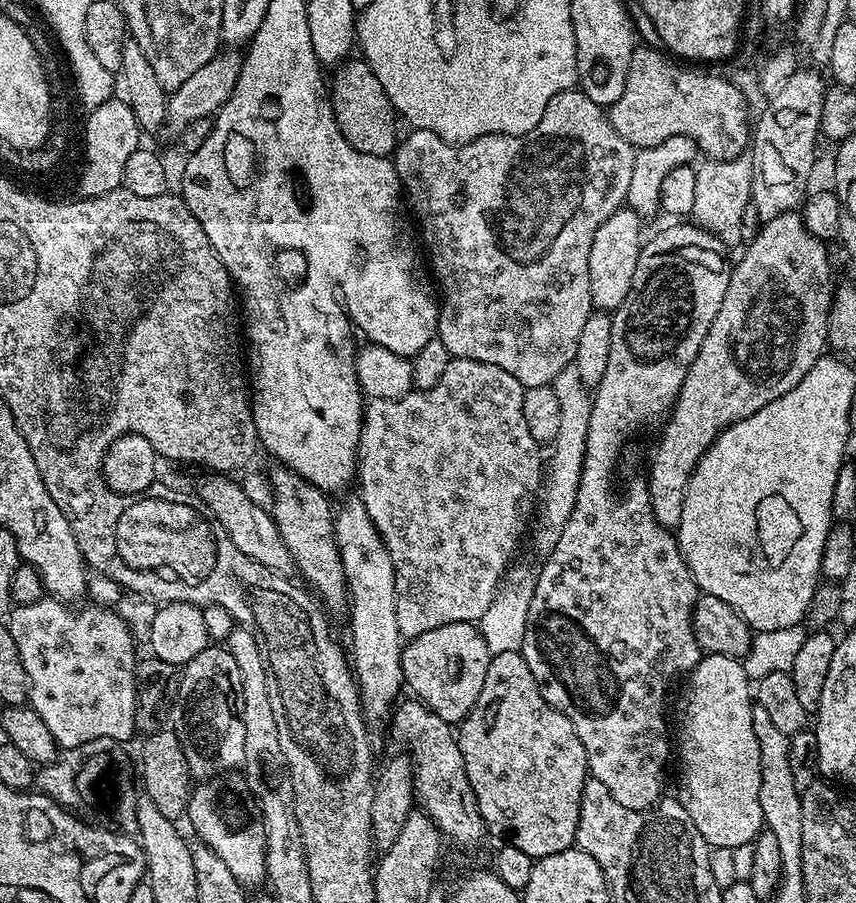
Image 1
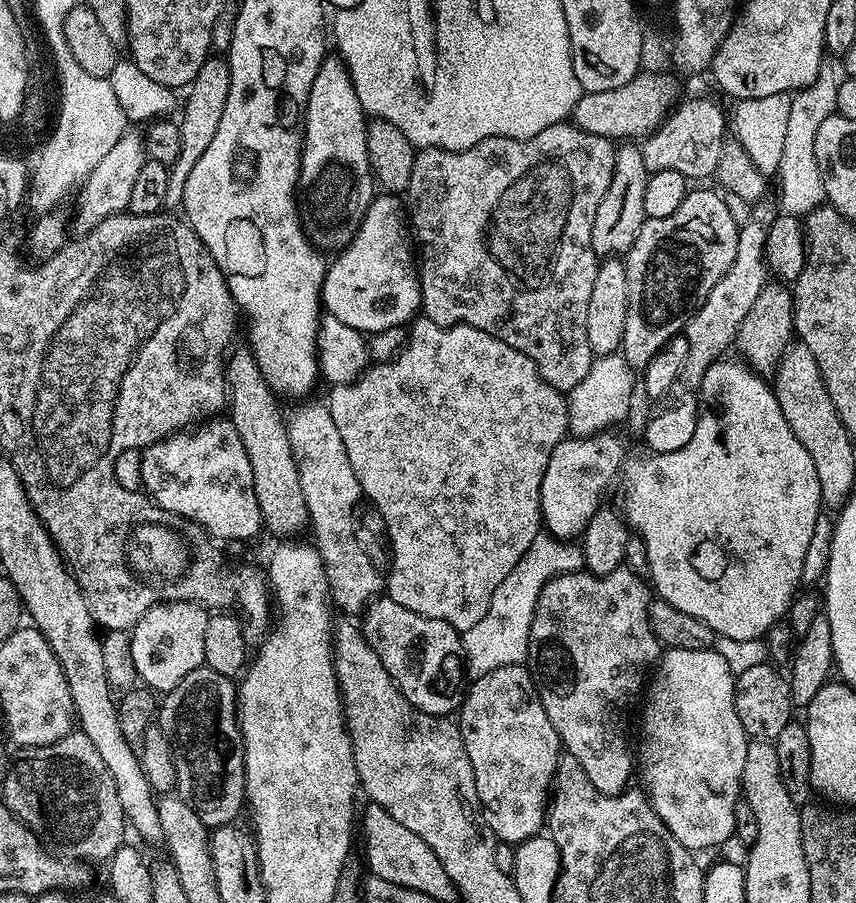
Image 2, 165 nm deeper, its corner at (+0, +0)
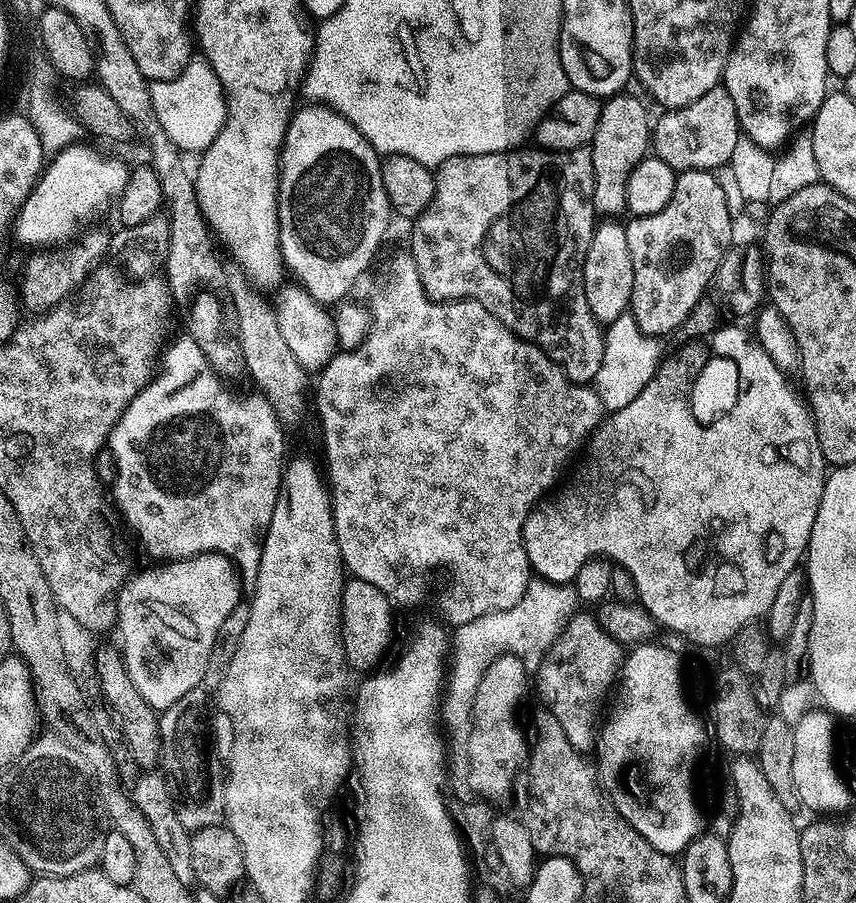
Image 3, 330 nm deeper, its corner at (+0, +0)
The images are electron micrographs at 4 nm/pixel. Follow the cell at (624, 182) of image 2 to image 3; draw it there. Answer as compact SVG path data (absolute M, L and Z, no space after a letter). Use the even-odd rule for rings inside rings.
M617 94L609 96L600 105L598 126L590 145L594 162L594 194L592 201L601 217L610 218L624 212L626 202L626 182L638 162L649 155L653 125L648 124L648 108L636 96Z

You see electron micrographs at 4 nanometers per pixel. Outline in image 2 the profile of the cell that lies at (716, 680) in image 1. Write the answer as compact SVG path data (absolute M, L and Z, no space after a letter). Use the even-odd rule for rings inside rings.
M715 647L668 648L655 665L654 675L643 697L644 721L640 724L640 744L638 740L638 776L644 779L643 791L658 818L662 818L670 834L674 834L682 846L693 850L724 844L731 838L732 831L738 828L734 810L742 799L740 779L746 766L750 737L744 732L735 710L735 684L736 676Z

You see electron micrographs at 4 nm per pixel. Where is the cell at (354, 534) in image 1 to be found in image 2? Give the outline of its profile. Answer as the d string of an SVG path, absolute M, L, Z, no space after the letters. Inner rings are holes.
M312 399L293 403L296 405L290 410L287 409L284 425L286 434L290 438L292 457L298 466L298 482L302 482L302 494L306 498L310 533L312 532L314 536L312 538L316 549L326 566L331 599L339 611L341 608L344 614L356 618L363 613L371 601L381 595L382 572L372 565L371 558L364 553L364 548L356 537L356 507L359 506L360 500L362 504L362 493L358 474L354 474L354 466L350 466L350 457L346 454L345 444L342 443L342 434L338 434L338 426L334 426L334 418L330 418L327 403L320 401L319 404Z

